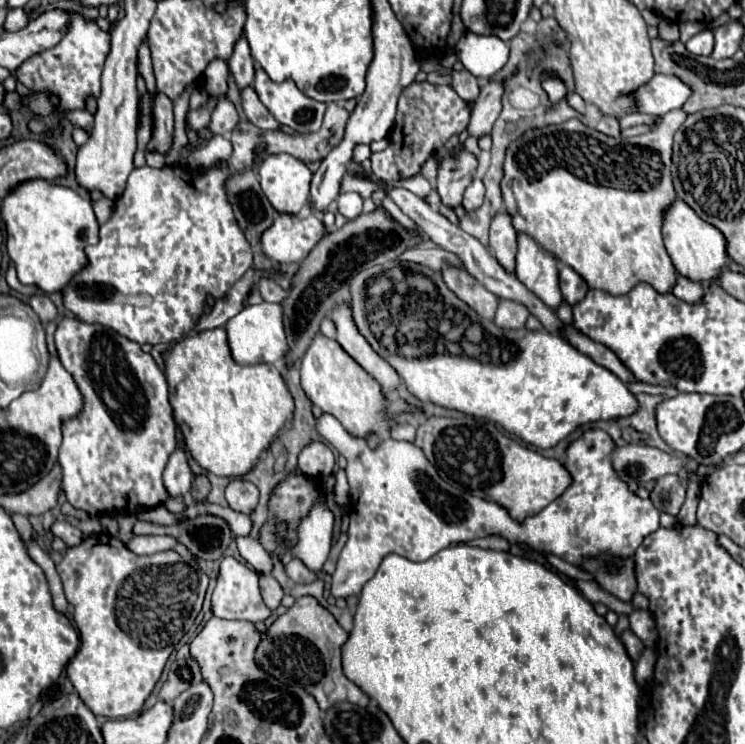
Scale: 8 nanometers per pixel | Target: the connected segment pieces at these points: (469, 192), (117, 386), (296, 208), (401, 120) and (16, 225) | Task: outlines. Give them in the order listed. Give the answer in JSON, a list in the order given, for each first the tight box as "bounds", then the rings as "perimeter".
[{"bounds":[462,177,484,211],"perimeter":[[[476,177],[476,179],[468,185],[468,189],[466,189],[462,205],[464,205],[466,211],[474,211],[474,209],[478,209],[478,207],[482,205],[482,201],[484,201],[484,183],[482,183],[482,179]]]},{"bounds":[54,319,176,517],"perimeter":[[[60,319],[54,339],[56,339],[56,349],[58,349],[58,357],[60,357],[62,365],[66,367],[66,371],[72,373],[76,385],[80,387],[80,391],[84,395],[84,409],[82,409],[82,413],[78,417],[74,417],[74,419],[64,421],[64,425],[62,425],[64,441],[62,441],[60,453],[58,453],[58,463],[62,465],[62,489],[66,493],[68,503],[72,507],[76,507],[76,509],[82,509],[82,511],[90,513],[92,517],[98,517],[102,513],[114,513],[114,515],[130,513],[130,515],[136,515],[136,513],[142,513],[142,511],[146,511],[150,507],[164,505],[168,501],[168,491],[164,489],[162,473],[164,473],[164,465],[168,463],[170,453],[176,449],[176,421],[172,417],[172,405],[168,401],[168,383],[166,383],[166,377],[164,377],[162,369],[156,365],[152,355],[148,355],[148,353],[144,353],[140,349],[138,343],[118,335],[116,331],[112,331],[112,329],[104,327],[104,325],[90,325],[90,323],[78,321],[78,319]]]},{"bounds":[258,155,312,213],"perimeter":[[[270,155],[260,165],[258,175],[264,195],[278,213],[300,213],[308,203],[312,171],[296,157]]]},{"bounds":[372,81,470,183],"perimeter":[[[414,81],[400,93],[398,105],[404,105],[404,109],[398,111],[394,129],[388,135],[388,147],[380,153],[372,153],[372,175],[384,183],[396,183],[400,179],[410,179],[422,171],[422,165],[438,151],[442,149],[450,137],[460,135],[468,121],[470,121],[470,109],[464,99],[458,97],[458,93],[448,85],[432,85],[428,81]]]},{"bounds":[2,179,98,293],"perimeter":[[[44,179],[26,181],[4,197],[2,217],[6,221],[6,249],[22,285],[34,285],[44,293],[62,293],[72,277],[88,267],[84,249],[98,241],[98,223],[90,199]]]}]

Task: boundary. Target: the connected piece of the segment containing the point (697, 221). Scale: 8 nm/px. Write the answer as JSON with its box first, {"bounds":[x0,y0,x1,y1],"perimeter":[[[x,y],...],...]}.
{"bounds":[662,201,728,283],"perimeter":[[[674,201],[672,207],[664,215],[664,227],[662,227],[664,243],[668,249],[668,255],[676,267],[676,271],[682,277],[692,277],[692,281],[700,283],[712,283],[718,279],[718,275],[728,265],[728,253],[726,253],[726,239],[714,225],[702,221],[692,207],[688,207],[684,201]]]}

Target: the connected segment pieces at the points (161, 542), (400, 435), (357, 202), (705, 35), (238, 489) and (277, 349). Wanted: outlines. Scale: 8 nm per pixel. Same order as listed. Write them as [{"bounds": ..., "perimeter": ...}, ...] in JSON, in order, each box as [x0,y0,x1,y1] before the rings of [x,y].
[{"bounds":[128,535,176,555],"perimeter":[[[156,535],[156,537],[134,537],[130,543],[128,543],[128,549],[136,555],[152,555],[152,553],[158,553],[158,551],[168,551],[168,549],[174,549],[176,541],[168,535]]]},{"bounds":[390,423,416,443],"perimeter":[[[404,423],[404,425],[394,425],[390,437],[392,437],[392,439],[402,439],[402,441],[414,443],[414,433],[416,433],[416,429],[414,429],[412,425]]]},{"bounds":[338,193,362,219],"perimeter":[[[342,193],[338,199],[338,211],[348,217],[348,219],[354,219],[362,213],[362,197],[358,193]]]},{"bounds":[686,29,714,55],"perimeter":[[[710,29],[694,35],[690,41],[686,41],[686,49],[692,55],[710,55],[714,49],[714,35]]]},{"bounds":[226,479,258,515],"perimeter":[[[240,479],[232,481],[226,487],[226,501],[230,509],[244,513],[244,515],[252,515],[252,511],[258,505],[258,489],[250,481],[240,481]]]},{"bounds":[226,303,288,365],"perimeter":[[[276,303],[246,305],[236,317],[232,317],[226,323],[226,333],[228,333],[232,357],[242,365],[276,363],[284,359],[284,353],[288,353],[288,343],[284,333],[284,309],[282,305]]]}]

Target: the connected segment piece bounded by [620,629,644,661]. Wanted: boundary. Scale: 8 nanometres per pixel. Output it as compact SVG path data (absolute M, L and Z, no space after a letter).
M626 629L626 631L620 635L620 639L622 639L622 643L624 643L624 647L626 647L628 655L630 655L630 659L632 659L632 661L638 661L640 653L642 653L642 649L644 649L642 641L640 641L630 629Z

